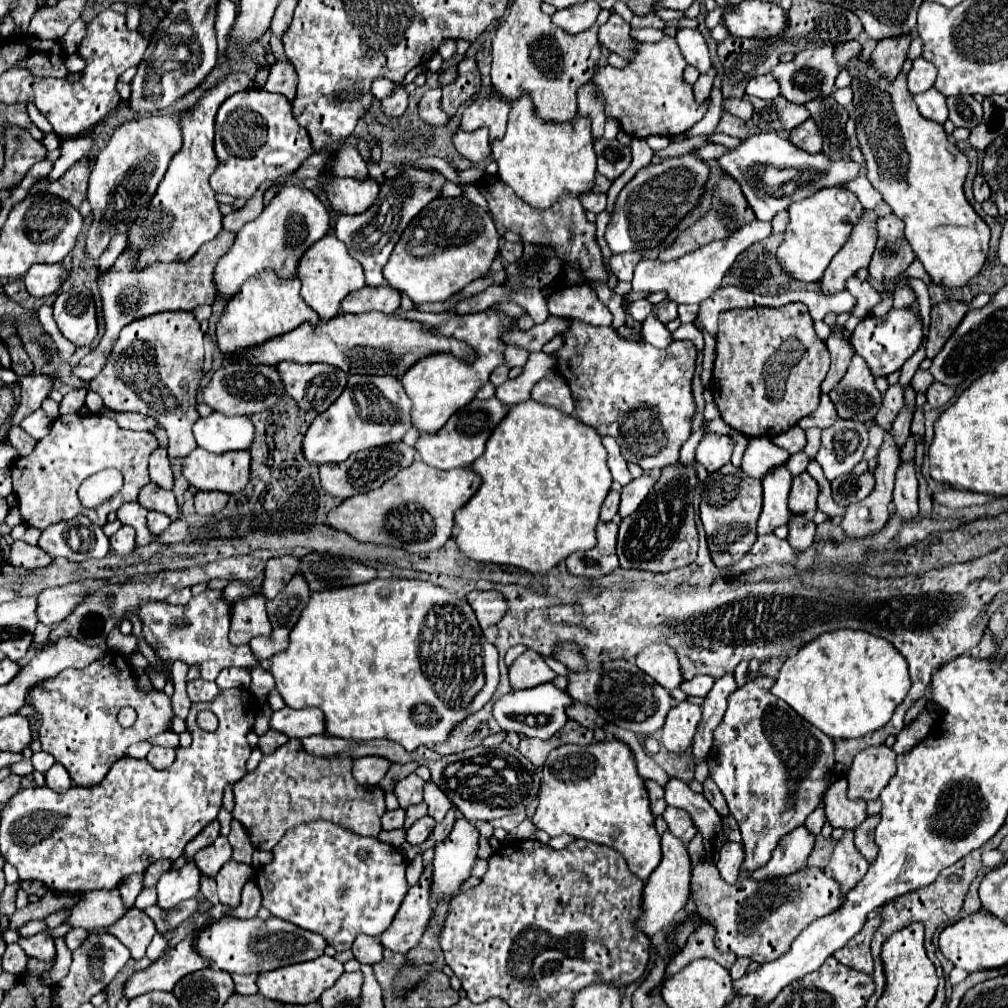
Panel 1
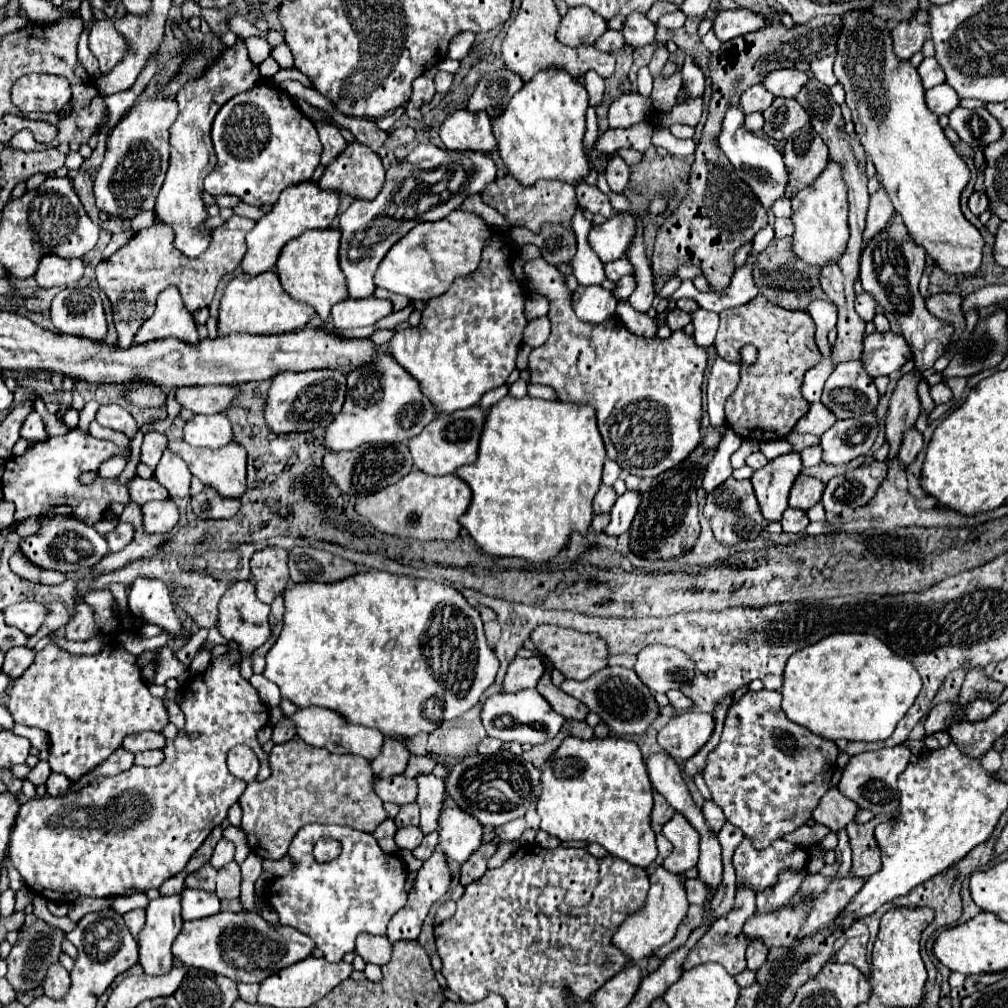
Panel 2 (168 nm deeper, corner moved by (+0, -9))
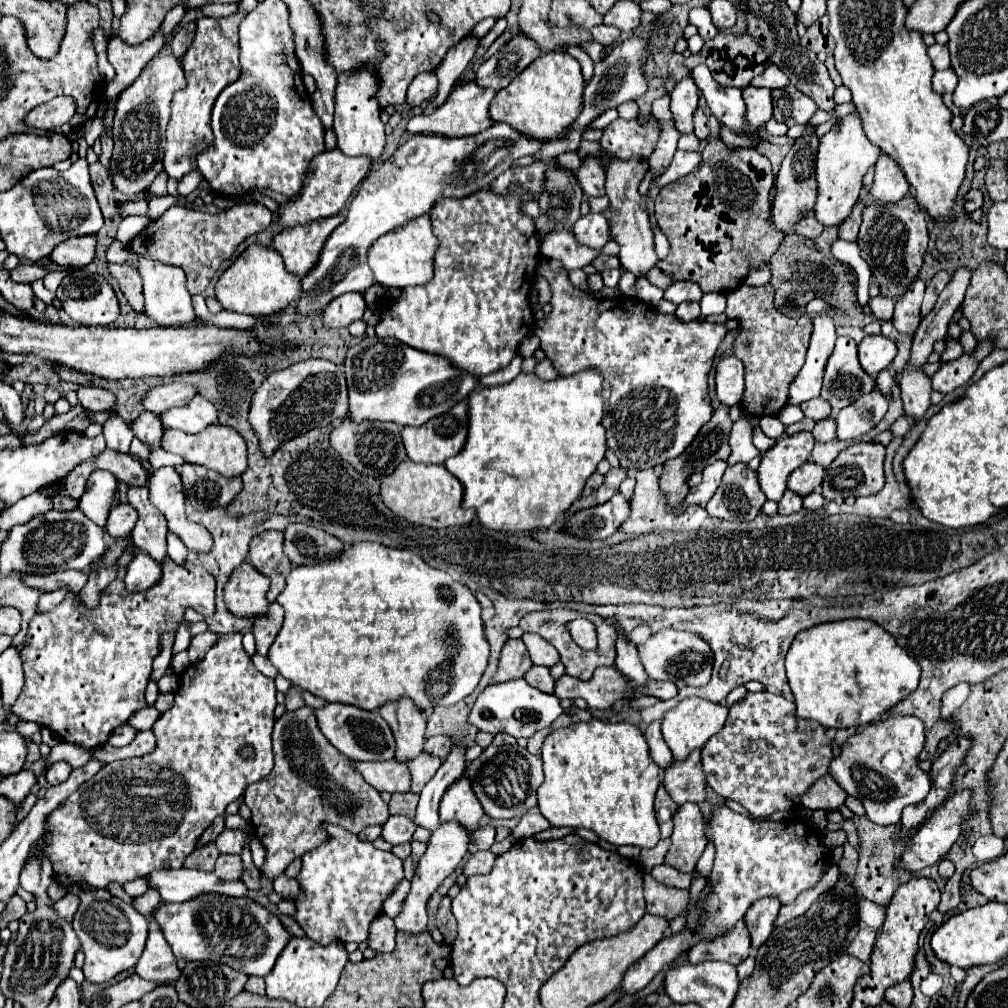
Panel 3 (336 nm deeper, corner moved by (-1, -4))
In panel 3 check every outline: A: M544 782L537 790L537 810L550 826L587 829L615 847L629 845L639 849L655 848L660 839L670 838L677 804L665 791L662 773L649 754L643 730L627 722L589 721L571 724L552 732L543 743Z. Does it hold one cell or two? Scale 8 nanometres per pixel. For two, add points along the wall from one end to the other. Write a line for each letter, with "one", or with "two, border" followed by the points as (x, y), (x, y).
A: two, border (661, 783), (653, 798), (653, 810), (660, 838)

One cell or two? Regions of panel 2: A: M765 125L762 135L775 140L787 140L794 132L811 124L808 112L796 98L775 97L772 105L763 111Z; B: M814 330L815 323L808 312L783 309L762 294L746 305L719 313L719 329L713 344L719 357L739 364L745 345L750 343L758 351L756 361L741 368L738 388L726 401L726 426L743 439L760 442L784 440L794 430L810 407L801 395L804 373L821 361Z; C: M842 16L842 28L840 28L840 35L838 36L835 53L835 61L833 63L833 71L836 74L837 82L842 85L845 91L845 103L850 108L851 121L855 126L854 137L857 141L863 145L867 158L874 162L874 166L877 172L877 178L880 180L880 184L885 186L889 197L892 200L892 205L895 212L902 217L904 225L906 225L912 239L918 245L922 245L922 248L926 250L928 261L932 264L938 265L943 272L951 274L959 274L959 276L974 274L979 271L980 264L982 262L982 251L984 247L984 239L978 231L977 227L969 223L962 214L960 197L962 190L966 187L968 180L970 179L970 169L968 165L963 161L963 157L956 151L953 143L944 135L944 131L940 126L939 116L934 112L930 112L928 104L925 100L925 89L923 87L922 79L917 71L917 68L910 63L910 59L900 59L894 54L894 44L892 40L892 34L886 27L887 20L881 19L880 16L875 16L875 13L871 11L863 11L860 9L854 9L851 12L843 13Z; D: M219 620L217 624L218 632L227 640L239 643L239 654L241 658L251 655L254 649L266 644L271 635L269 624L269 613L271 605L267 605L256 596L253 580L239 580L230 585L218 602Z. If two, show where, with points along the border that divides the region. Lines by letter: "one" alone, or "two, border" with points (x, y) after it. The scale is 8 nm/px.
A: one
B: one
C: one
D: one

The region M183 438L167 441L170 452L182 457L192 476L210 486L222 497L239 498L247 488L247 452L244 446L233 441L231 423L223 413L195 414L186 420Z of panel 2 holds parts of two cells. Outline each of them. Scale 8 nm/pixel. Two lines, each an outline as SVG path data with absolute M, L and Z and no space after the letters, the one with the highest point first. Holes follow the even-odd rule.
M223 413L195 414L183 429L184 441L192 447L219 449L233 441L230 420Z
M184 438L167 441L170 452L182 457L192 476L210 486L222 497L239 498L247 488L247 452L244 446L232 441L219 449L192 447Z

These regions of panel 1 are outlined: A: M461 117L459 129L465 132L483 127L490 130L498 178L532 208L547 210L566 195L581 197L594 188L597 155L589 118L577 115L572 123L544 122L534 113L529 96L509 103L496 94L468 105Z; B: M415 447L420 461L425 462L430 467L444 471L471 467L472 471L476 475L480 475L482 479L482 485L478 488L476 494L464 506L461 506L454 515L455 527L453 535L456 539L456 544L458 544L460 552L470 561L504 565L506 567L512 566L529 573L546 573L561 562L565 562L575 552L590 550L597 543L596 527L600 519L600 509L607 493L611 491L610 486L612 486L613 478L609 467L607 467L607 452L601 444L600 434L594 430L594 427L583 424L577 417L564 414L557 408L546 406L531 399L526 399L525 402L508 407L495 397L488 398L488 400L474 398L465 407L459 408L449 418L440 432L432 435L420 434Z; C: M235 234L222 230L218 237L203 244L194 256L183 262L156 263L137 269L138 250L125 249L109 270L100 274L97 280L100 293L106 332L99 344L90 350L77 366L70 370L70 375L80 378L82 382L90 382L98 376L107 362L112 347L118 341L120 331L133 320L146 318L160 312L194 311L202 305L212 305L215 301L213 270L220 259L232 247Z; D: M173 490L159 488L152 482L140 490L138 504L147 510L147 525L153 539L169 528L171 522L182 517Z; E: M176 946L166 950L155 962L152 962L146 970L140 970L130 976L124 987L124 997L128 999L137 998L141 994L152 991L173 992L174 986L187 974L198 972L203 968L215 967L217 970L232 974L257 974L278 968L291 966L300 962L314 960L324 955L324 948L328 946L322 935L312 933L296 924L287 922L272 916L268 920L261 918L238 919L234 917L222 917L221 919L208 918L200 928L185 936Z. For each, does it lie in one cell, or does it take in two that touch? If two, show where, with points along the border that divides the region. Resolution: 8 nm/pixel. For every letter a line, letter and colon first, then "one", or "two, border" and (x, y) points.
A: two, border (511, 103), (508, 109), (505, 131), (499, 139), (492, 143)
B: two, border (509, 407), (505, 416), (485, 441), (483, 452), (471, 466)
C: one
D: two, border (147, 511), (160, 511), (171, 521)
E: two, border (219, 920), (205, 927), (193, 940), (193, 946), (213, 966)

